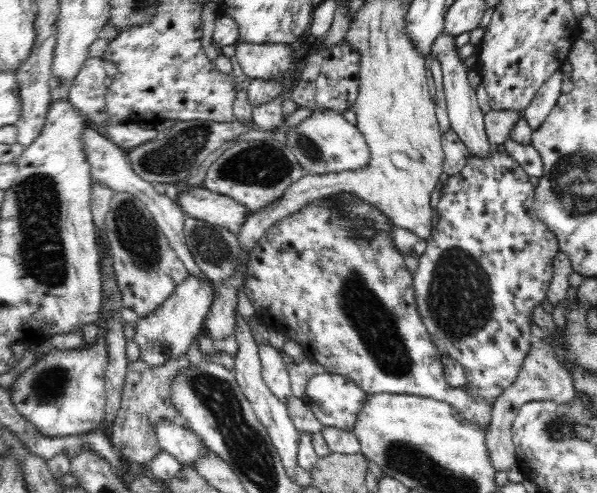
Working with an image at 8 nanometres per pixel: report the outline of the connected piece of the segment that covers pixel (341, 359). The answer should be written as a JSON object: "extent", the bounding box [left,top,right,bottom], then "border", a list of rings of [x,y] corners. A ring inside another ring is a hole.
{"extent":[245,193,493,433],"border":[[[336,193],[335,200],[337,203],[317,201],[303,206],[298,212],[278,220],[254,245],[245,286],[257,320],[267,328],[274,327],[282,332],[284,338],[304,344],[308,357],[322,364],[326,371],[353,380],[364,394],[410,394],[445,402],[464,421],[488,433],[493,420],[493,402],[474,397],[466,385],[448,385],[443,356],[418,313],[414,273],[408,269],[404,255],[394,243],[394,225],[389,216],[354,193]],[[359,229],[370,229],[373,235],[366,238]]]}

